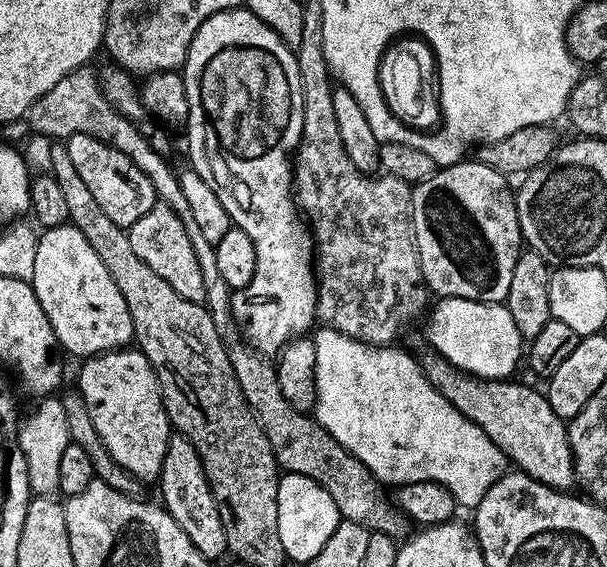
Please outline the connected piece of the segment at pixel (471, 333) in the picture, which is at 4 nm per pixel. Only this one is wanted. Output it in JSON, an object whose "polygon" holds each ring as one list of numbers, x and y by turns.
{"polygon":[[438,298,429,307,426,322,426,338,429,349,436,351,444,360,448,360,464,374,472,374,476,378,506,380,524,358,524,340,520,336,520,328,516,328,516,320,512,320,512,312,500,302,477,302,463,298]]}

